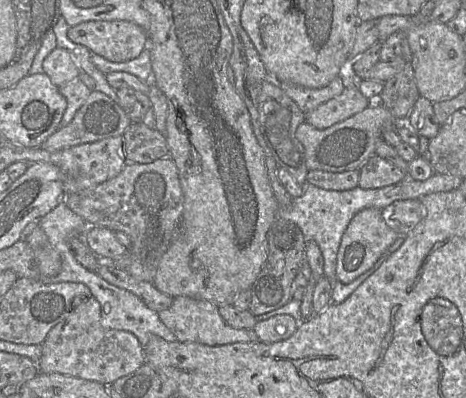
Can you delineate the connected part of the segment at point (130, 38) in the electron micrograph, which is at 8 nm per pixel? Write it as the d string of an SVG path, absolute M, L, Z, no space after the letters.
M126 20L86 21L72 26L68 38L111 62L134 59L147 49L147 33Z

